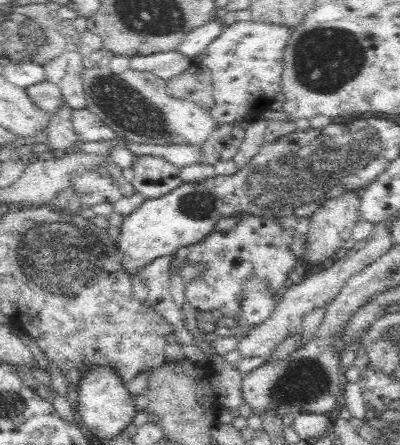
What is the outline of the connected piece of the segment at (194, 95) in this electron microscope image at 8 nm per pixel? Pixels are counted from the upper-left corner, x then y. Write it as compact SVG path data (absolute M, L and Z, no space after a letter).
M192 64L180 76L166 81L166 91L172 97L193 102L207 110L213 105L211 88L211 72L198 64Z

